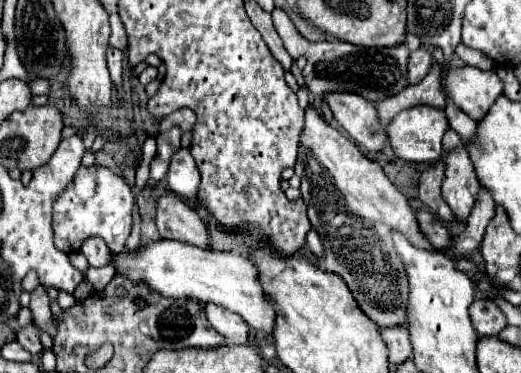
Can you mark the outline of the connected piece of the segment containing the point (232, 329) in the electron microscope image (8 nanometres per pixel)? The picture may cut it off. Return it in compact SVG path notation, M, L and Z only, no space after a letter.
M213 303L205 305L205 317L207 321L213 325L213 329L223 335L223 339L231 345L243 345L247 343L247 323L243 321L241 315L225 309L225 307L217 307Z

